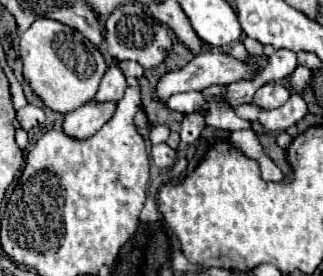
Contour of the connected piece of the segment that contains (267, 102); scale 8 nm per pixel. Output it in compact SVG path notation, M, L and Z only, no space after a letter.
M269 82L269 84L263 84L263 86L255 92L253 102L259 104L261 108L265 108L265 110L271 110L271 108L283 106L283 104L289 100L289 96L291 96L291 92L289 92L283 84L279 84L279 82Z

